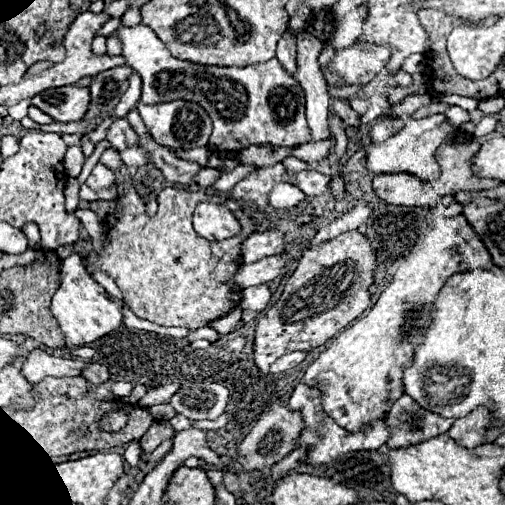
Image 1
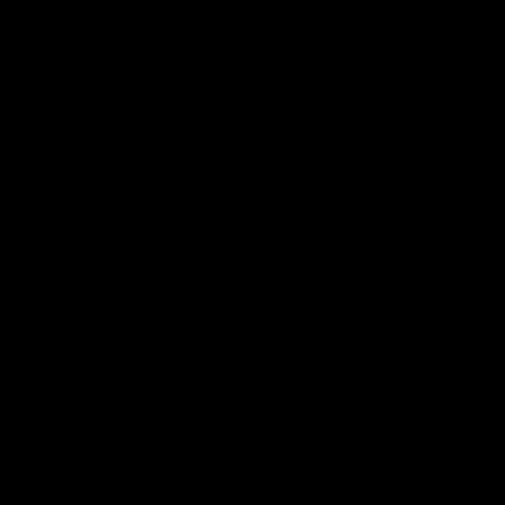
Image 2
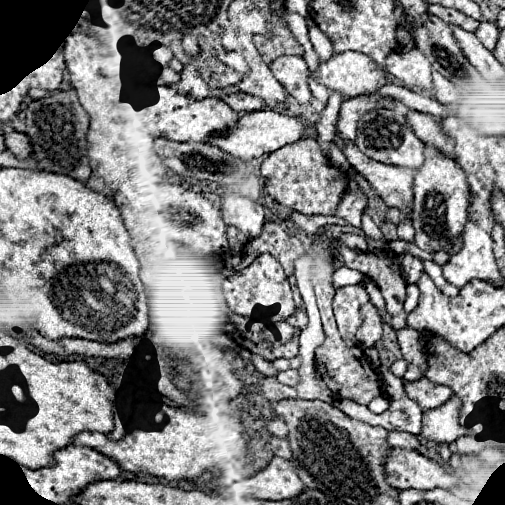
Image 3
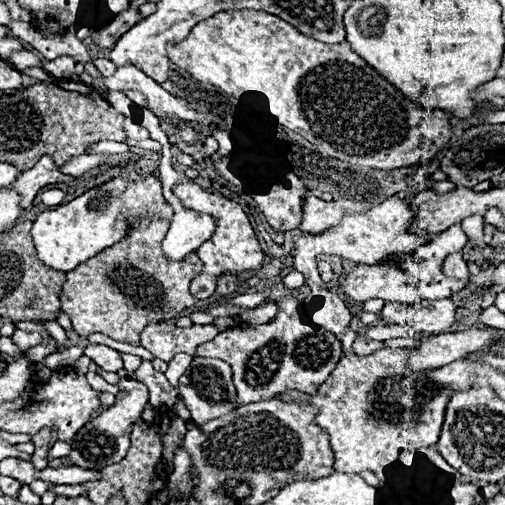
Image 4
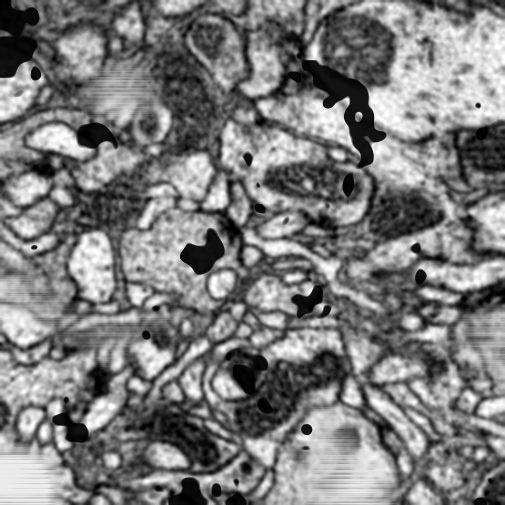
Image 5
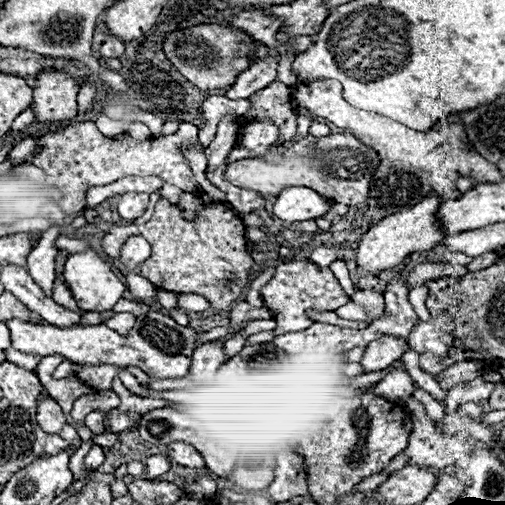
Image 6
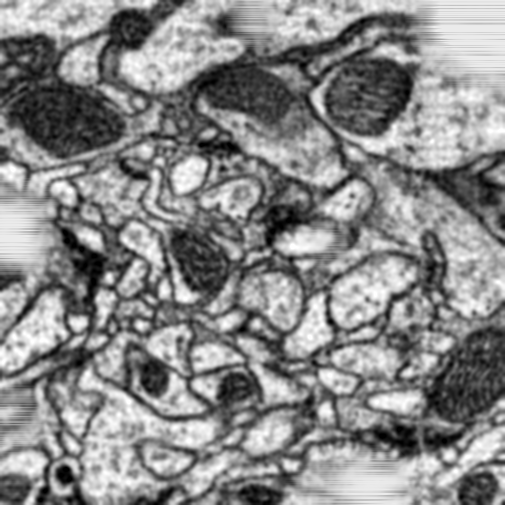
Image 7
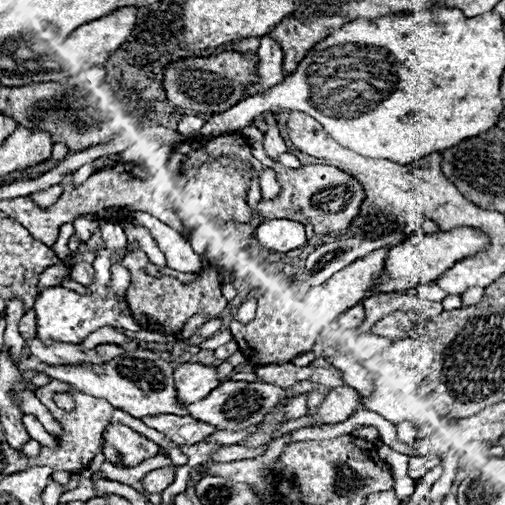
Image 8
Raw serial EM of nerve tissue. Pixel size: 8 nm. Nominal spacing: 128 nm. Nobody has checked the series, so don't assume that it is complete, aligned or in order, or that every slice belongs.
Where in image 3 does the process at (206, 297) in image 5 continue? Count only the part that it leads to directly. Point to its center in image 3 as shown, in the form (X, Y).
(379, 269)

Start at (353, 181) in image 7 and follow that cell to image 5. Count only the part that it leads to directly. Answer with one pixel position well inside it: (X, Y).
(285, 175)

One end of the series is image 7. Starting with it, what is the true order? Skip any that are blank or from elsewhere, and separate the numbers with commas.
7, 3, 8, 6, 5, 1, 4

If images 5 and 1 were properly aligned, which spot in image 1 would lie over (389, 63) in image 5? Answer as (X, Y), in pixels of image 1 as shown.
(464, 348)

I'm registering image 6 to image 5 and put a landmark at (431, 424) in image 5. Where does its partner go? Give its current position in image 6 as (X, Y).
(440, 392)

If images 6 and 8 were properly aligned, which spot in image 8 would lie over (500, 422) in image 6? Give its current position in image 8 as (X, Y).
(461, 471)

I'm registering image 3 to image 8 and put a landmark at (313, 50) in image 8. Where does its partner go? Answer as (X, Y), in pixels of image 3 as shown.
(102, 346)

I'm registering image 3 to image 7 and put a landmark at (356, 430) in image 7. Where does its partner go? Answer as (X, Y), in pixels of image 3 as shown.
(312, 28)

